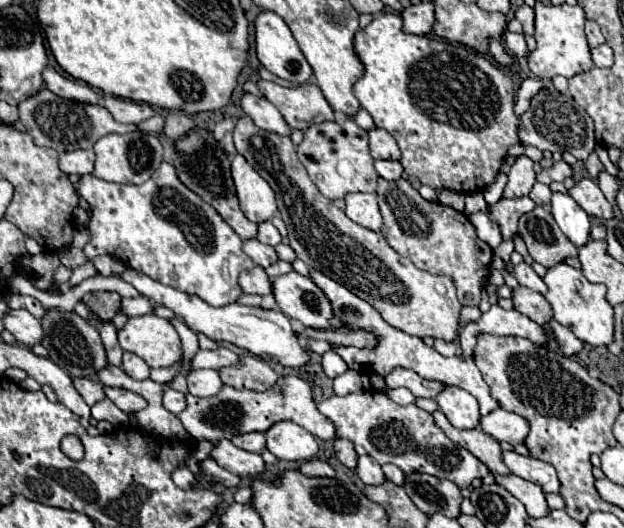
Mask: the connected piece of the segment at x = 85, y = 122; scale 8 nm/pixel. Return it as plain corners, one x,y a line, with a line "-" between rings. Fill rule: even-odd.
42,87
36,95
28,97
18,105
20,111
20,123
26,127
26,131
32,135
34,143
40,147
52,147
58,153
64,151
76,151
76,149
92,149
94,143
110,133
130,133
138,131
138,125
124,125
118,123
104,107
100,105
84,105
84,103
74,103
68,99
62,99

